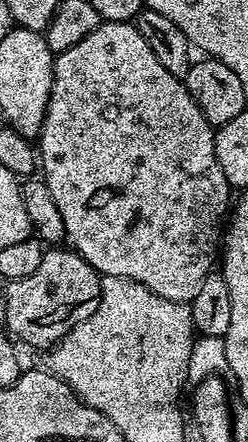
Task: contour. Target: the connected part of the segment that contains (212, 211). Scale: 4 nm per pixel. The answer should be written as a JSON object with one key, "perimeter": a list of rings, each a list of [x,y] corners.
{"perimeter":[[[103,21],[97,26],[95,33],[87,33],[87,37],[79,41],[79,45],[71,45],[71,49],[56,56],[53,61],[51,97],[47,101],[45,120],[39,136],[39,171],[58,205],[72,250],[79,252],[102,276],[114,275],[120,279],[130,279],[143,284],[147,289],[151,289],[151,293],[167,301],[192,304],[203,281],[207,281],[207,277],[214,274],[213,262],[216,259],[218,262],[219,252],[223,247],[223,228],[231,211],[231,188],[227,177],[223,177],[223,169],[219,169],[217,164],[214,134],[214,128],[203,117],[199,105],[195,105],[184,82],[167,73],[163,65],[159,65],[155,53],[151,53],[147,41],[132,22]]]}

